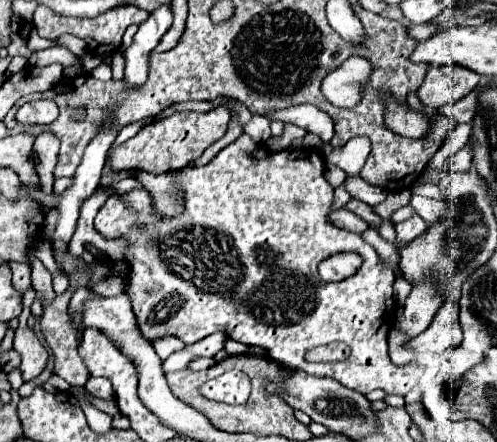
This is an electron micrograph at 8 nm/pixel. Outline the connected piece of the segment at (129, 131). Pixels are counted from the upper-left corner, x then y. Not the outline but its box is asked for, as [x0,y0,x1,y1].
[106,121,148,163]

